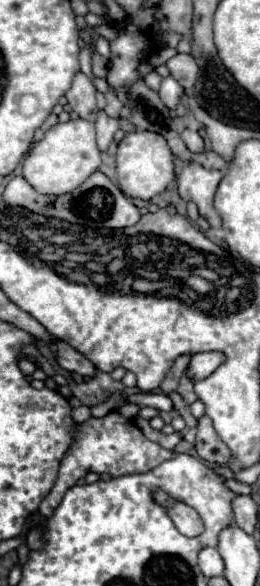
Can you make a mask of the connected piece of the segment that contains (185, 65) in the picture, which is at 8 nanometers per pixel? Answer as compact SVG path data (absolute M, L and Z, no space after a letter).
M176 54L172 60L166 64L172 72L172 76L184 86L184 90L192 90L194 84L198 82L200 76L200 66L190 54Z

